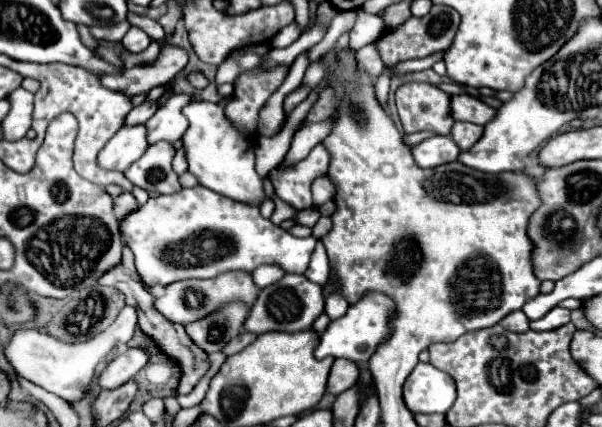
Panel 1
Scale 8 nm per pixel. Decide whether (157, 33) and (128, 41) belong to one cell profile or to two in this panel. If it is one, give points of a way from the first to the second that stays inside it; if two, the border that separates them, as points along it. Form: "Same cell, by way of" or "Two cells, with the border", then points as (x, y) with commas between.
Two cells, with the border (131, 26), (136, 26), (137, 28), (140, 28), (141, 30), (143, 30), (143, 32), (147, 33), (147, 36), (149, 36), (149, 38), (152, 39)

